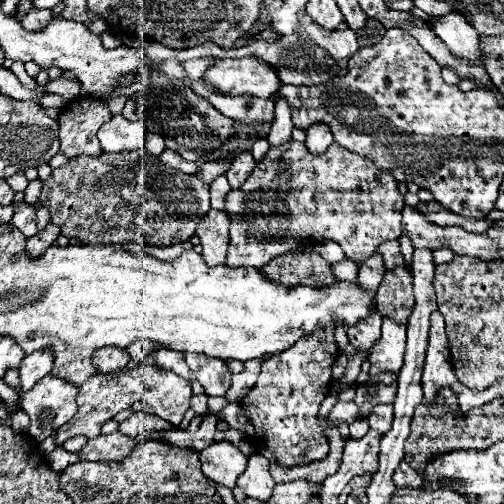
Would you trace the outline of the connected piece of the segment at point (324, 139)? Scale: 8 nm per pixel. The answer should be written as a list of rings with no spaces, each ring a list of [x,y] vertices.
[[[314,124],[308,132],[306,132],[306,148],[312,154],[322,154],[324,150],[328,150],[328,146],[332,144],[332,134],[328,132],[328,126],[324,124]]]

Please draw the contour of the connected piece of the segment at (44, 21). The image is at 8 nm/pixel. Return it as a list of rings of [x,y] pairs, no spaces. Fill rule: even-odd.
[[[32,8],[22,20],[20,24],[26,28],[26,30],[42,30],[48,26],[48,22],[52,20],[52,10],[36,10]]]

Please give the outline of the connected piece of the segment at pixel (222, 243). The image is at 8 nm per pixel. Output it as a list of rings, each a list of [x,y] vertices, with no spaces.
[[[210,210],[198,224],[196,234],[202,240],[202,258],[208,266],[226,264],[230,218],[224,210]]]

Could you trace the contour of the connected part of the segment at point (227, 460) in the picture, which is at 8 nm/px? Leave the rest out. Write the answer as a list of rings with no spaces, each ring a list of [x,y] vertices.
[[[220,440],[200,450],[200,462],[202,462],[202,474],[208,480],[234,488],[236,478],[244,472],[248,458],[232,442]]]

